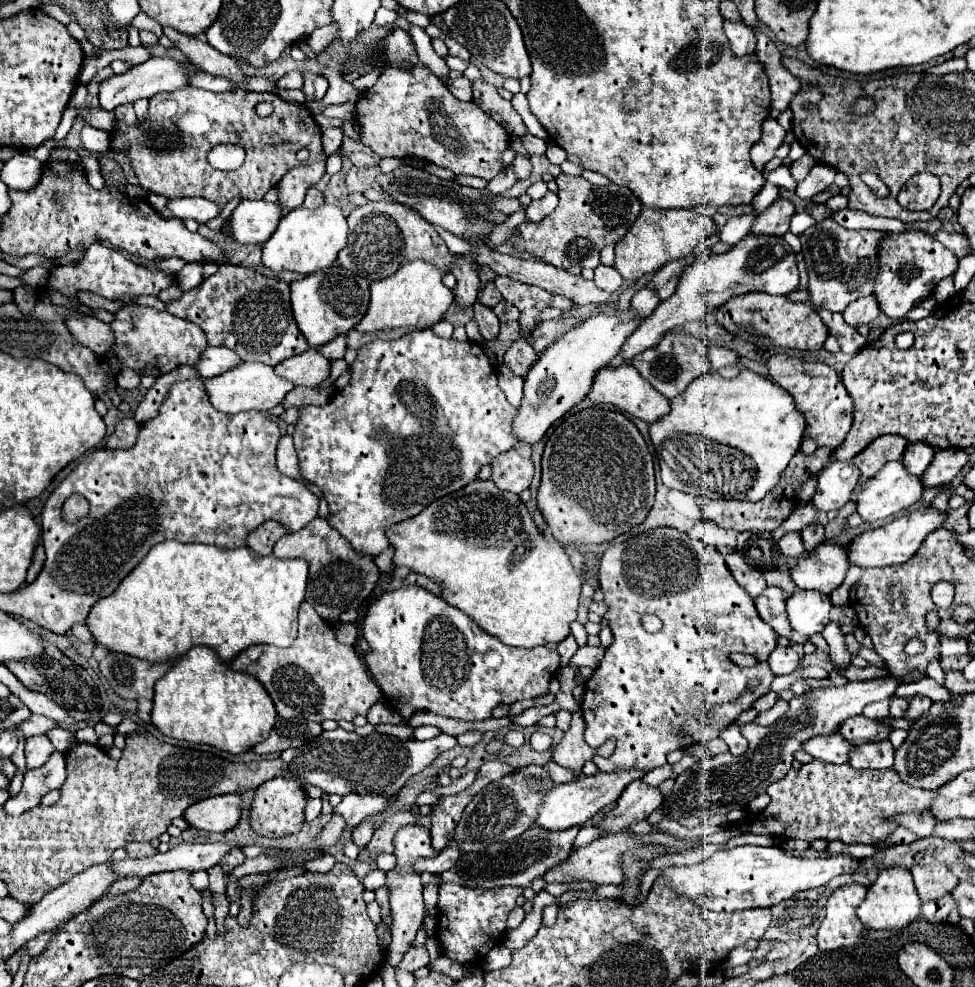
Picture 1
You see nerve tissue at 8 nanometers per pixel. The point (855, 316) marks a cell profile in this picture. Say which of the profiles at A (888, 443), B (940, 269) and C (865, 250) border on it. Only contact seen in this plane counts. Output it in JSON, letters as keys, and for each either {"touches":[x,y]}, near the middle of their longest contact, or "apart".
{"A":"apart","B":{"touches":[877,302]},"C":{"touches":[855,300]}}

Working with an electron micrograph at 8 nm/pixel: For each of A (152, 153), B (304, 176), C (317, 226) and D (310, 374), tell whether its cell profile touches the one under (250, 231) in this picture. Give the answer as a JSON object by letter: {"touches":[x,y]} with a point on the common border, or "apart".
{"A":{"touches":[252,199]},"B":{"touches":[281,206]},"C":{"touches":[275,230]},"D":"apart"}

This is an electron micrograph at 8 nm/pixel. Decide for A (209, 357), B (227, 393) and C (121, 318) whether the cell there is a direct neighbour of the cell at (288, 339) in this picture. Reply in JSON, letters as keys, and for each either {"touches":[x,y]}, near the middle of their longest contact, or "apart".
{"A":{"touches":[228,348]},"B":{"touches":[258,361]},"C":{"touches":[192,322]}}

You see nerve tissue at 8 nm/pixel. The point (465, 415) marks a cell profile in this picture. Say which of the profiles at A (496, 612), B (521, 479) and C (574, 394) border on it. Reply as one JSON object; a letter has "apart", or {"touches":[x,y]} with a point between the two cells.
{"A":{"touches":[425,508]},"B":{"touches":[500,454]},"C":{"touches":[512,426]}}

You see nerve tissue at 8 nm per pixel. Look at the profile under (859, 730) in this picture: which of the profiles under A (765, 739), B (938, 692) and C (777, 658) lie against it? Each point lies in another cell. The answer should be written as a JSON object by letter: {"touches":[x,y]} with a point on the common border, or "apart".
{"A":{"touches":[847,719]},"B":"apart","C":"apart"}

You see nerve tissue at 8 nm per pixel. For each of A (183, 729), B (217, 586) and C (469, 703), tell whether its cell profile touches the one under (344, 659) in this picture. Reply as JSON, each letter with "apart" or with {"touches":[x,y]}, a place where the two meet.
{"A":{"touches":[261,683]},"B":{"touches":[273,644]},"C":{"touches":[373,678]}}

